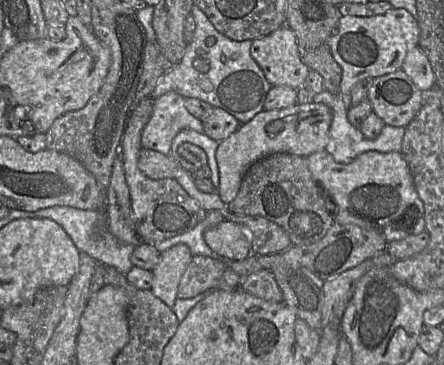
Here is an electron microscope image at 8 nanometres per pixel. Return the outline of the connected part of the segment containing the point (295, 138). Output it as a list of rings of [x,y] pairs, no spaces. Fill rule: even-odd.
[[[297,103],[287,108],[262,110],[249,122],[242,124],[236,132],[219,142],[216,151],[220,177],[218,195],[221,200],[228,205],[236,198],[246,171],[263,157],[276,153],[307,157],[325,150],[329,141],[332,117],[331,108],[323,103]]]

